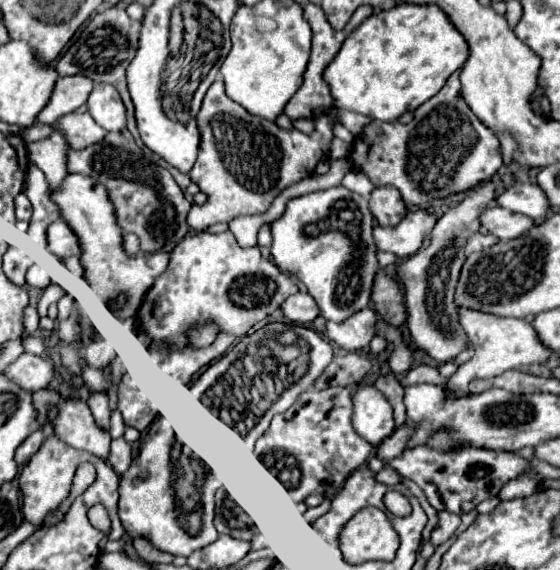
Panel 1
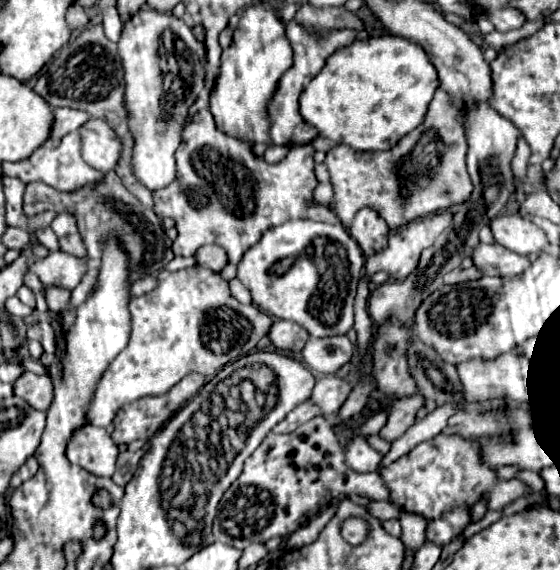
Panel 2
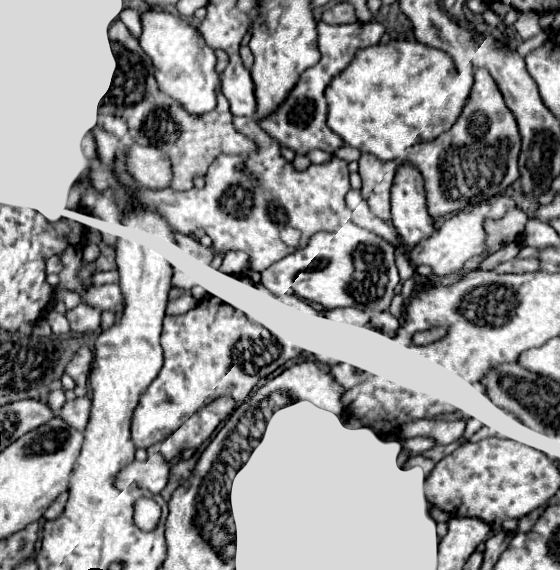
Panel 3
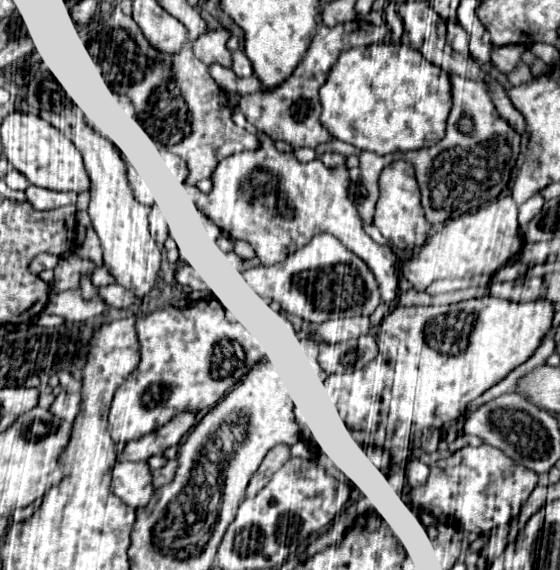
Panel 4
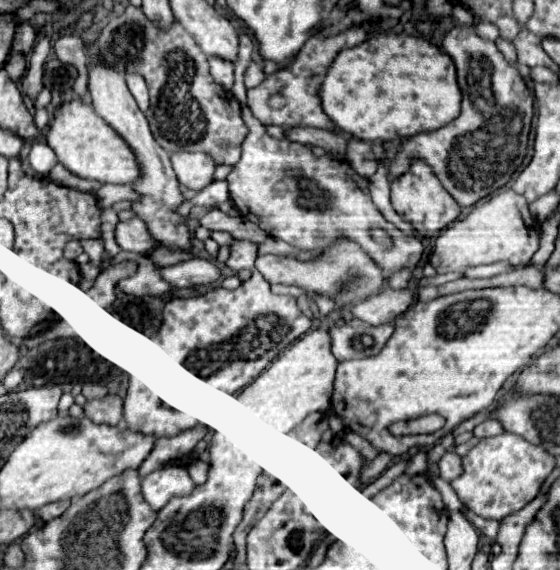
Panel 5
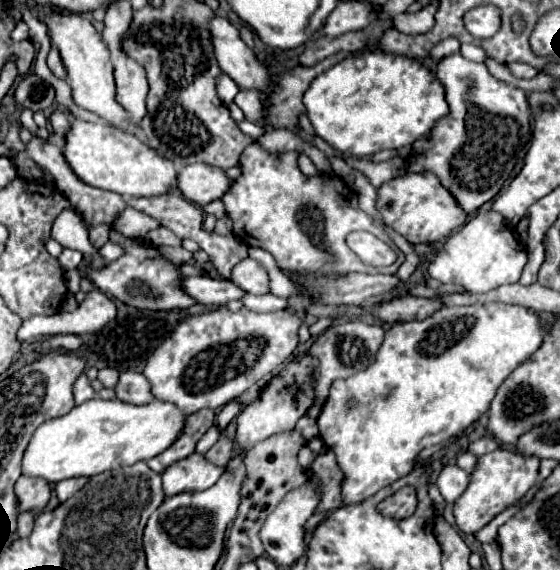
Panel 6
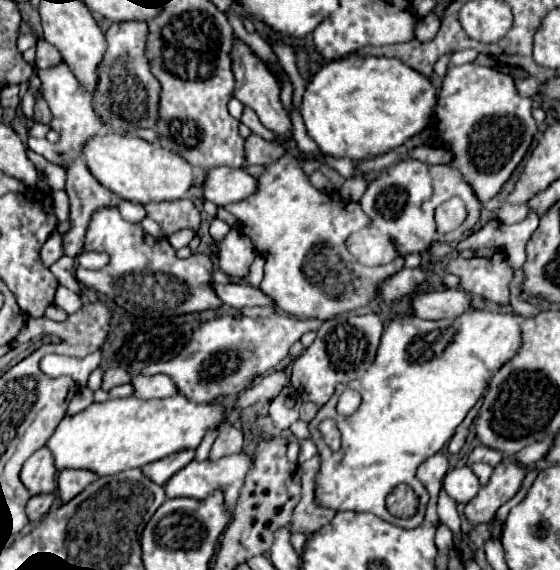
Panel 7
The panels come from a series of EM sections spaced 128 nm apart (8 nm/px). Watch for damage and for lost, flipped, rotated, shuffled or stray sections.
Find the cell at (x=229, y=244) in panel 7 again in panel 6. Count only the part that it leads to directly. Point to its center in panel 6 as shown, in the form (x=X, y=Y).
(x=250, y=275)

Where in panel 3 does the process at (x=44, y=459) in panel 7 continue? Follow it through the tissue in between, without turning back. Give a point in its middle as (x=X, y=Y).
(x=0, y=560)

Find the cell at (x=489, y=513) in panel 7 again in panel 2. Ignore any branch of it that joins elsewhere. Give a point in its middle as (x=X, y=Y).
(x=441, y=474)

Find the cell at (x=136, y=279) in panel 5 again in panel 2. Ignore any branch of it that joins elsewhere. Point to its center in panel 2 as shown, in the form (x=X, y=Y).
(x=57, y=298)

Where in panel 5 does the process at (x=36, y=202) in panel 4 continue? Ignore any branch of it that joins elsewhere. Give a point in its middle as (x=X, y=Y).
(x=60, y=176)

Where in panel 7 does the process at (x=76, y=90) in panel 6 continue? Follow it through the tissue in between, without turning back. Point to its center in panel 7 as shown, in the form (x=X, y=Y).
(x=72, y=30)

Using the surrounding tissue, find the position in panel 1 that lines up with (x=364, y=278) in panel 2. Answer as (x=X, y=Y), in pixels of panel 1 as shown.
(x=384, y=250)

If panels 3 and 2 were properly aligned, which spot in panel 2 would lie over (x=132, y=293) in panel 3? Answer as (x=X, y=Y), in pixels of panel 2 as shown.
(x=105, y=268)

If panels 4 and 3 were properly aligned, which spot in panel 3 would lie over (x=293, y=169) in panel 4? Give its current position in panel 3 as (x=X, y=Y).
(x=294, y=174)

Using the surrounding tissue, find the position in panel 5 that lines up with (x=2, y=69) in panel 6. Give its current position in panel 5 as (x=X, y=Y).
(x=11, y=56)

